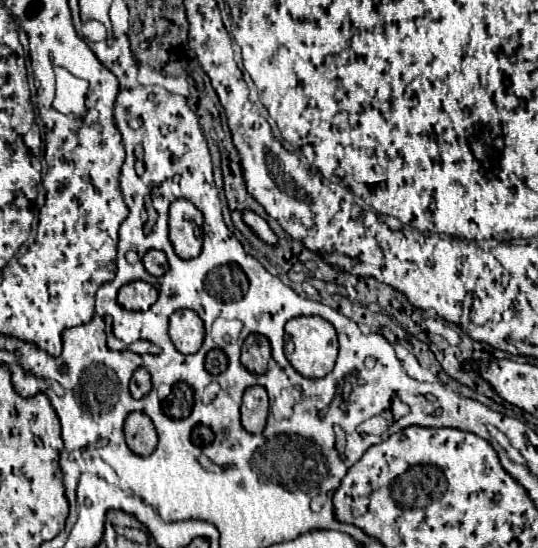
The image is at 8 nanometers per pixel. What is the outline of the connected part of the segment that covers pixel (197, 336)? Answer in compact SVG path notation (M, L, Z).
M180 309L170 317L170 339L180 353L196 353L204 339L204 323L192 309Z

